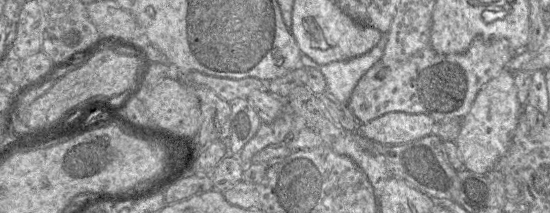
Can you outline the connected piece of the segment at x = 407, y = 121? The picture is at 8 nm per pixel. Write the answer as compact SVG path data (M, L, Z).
M393 111L361 124L359 132L385 145L401 145L430 135L435 126L436 122L426 114Z

